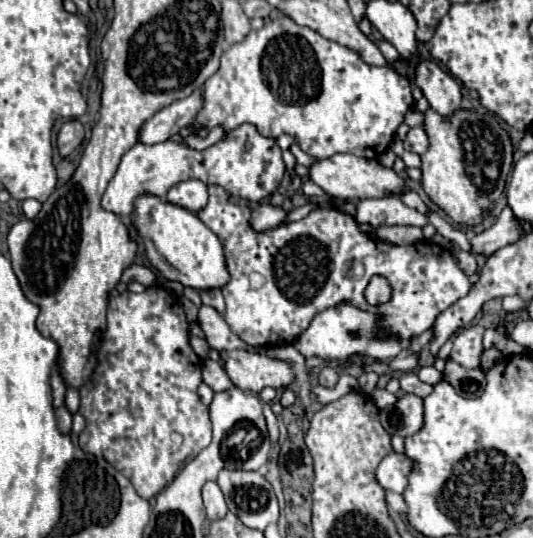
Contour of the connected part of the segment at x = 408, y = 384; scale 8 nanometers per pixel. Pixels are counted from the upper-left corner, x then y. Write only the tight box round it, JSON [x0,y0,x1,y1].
[400,371,432,397]

